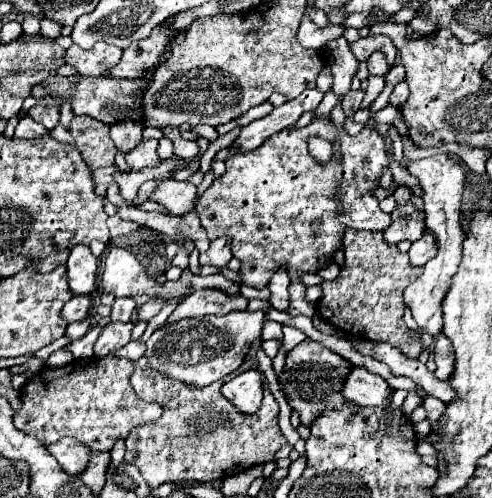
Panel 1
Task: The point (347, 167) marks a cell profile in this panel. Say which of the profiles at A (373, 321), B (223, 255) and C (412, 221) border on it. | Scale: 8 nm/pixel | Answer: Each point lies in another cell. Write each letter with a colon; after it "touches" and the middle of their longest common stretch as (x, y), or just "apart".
A: touches (358, 229)
B: touches (230, 242)
C: touches (390, 224)

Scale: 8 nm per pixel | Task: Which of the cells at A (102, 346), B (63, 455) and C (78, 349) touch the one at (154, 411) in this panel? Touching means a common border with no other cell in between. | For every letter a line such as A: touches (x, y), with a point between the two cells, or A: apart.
A: touches (101, 357)
B: touches (72, 439)
C: touches (84, 359)

